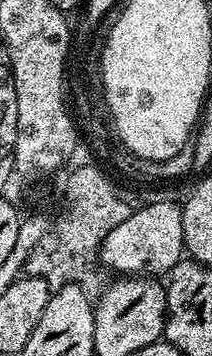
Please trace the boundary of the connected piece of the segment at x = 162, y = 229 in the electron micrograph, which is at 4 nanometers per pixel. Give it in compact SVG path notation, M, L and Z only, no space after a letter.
M166 200L147 201L131 209L124 224L116 224L102 245L101 265L110 270L119 270L122 276L166 276L170 269L183 261L184 224L182 210Z

